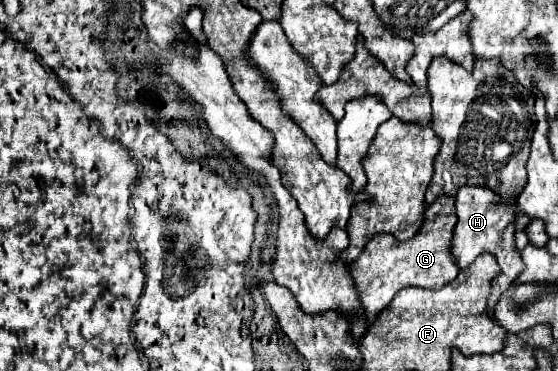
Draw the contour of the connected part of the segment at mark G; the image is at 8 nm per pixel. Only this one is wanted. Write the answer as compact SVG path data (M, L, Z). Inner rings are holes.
M449 195L439 197L433 205L427 207L423 215L423 223L419 233L409 241L397 241L393 235L375 235L353 261L353 281L357 283L357 295L361 295L361 307L365 311L365 321L371 325L375 317L391 303L395 293L403 287L425 287L425 289L441 289L449 281L453 281L459 269L451 261L451 233L457 223L455 215L455 199Z

